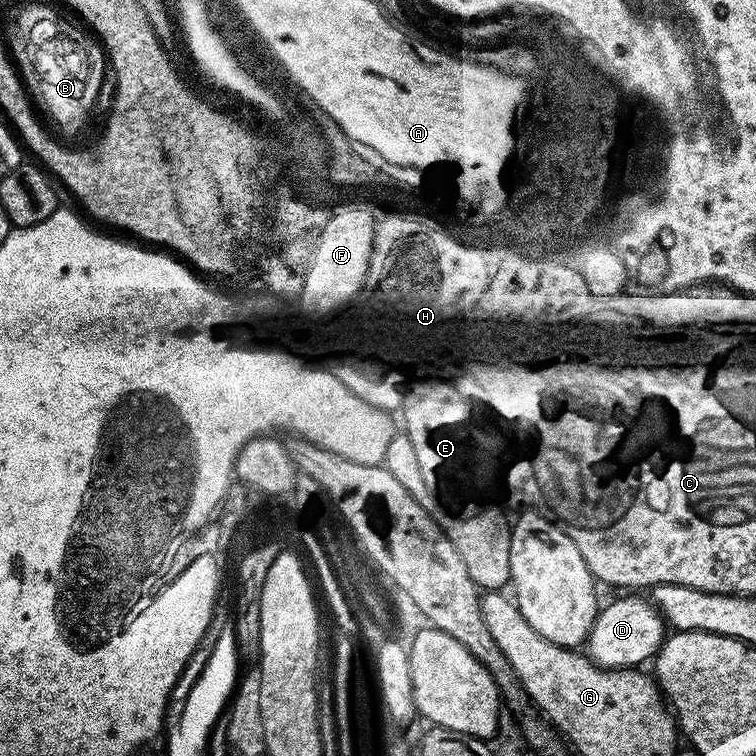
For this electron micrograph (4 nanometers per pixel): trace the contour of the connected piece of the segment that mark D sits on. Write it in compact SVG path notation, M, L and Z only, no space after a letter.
M636 594L623 596L626 597L605 608L603 605L596 613L592 629L588 631L586 655L592 663L602 668L636 668L643 660L651 661L666 639L664 617L648 600L639 600Z

